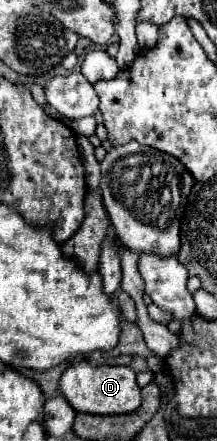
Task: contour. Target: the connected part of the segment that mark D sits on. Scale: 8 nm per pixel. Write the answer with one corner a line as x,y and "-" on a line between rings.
89,362
71,364
61,374
59,390
77,412
87,414
129,414
141,406
135,370
129,366
91,366

